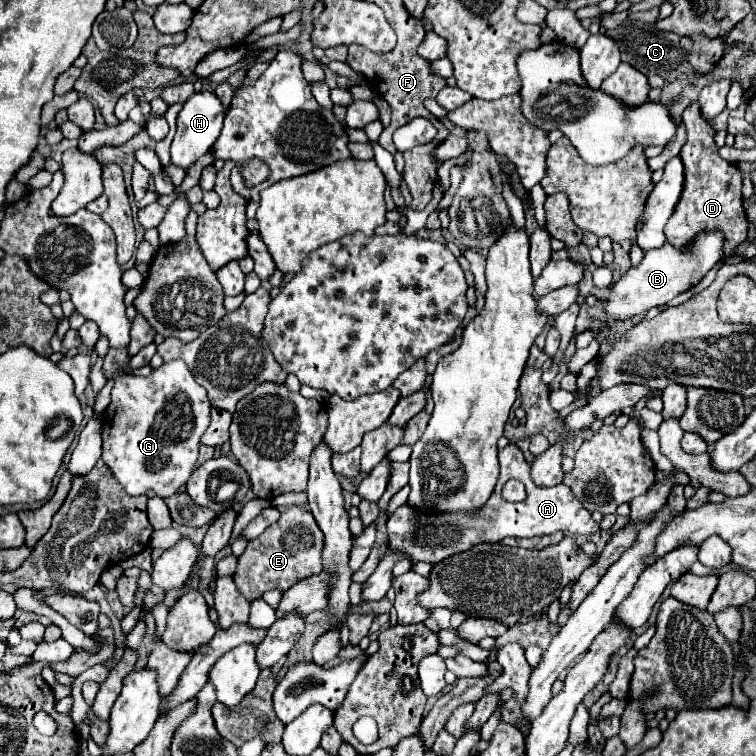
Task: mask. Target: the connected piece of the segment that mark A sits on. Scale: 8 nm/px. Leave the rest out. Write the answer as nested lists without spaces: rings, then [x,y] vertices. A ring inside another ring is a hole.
[[[509,444],[507,448],[499,450],[499,464],[501,464],[501,474],[497,480],[497,486],[483,506],[479,514],[453,514],[453,516],[425,516],[403,504],[401,508],[395,510],[395,514],[387,520],[387,534],[389,534],[389,544],[391,548],[403,550],[407,556],[413,558],[413,562],[441,562],[449,558],[451,554],[465,552],[471,546],[477,546],[481,542],[503,542],[507,536],[517,536],[517,538],[533,538],[533,536],[543,536],[551,532],[565,532],[565,534],[583,534],[591,536],[593,532],[599,530],[599,524],[593,520],[591,512],[583,508],[583,504],[575,498],[571,488],[565,484],[551,486],[551,488],[539,488],[531,480],[531,464],[525,460],[523,450],[517,444]],[[509,478],[517,478],[525,484],[527,488],[527,498],[523,502],[505,502],[501,498],[501,488]]]

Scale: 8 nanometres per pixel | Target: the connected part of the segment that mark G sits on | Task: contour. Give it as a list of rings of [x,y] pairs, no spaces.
[[[183,360],[165,362],[149,376],[117,376],[105,414],[101,418],[101,458],[127,494],[139,496],[153,488],[159,498],[165,498],[175,494],[195,472],[201,436],[211,422],[211,402]]]

